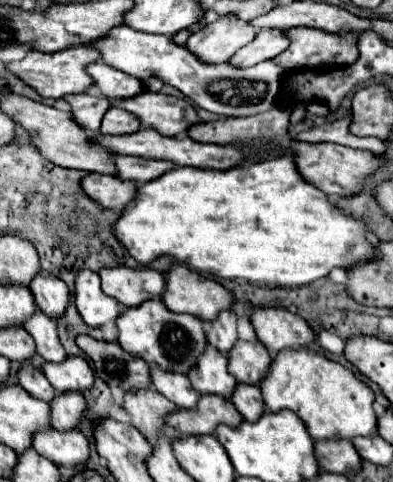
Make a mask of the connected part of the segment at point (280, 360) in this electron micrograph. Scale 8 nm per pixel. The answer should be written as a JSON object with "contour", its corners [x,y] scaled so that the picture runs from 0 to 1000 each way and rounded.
{"contour":[[[718,726],[692,755],[687,768],[677,772],[672,788],[662,788],[662,809],[667,809],[667,830],[687,855],[707,851],[743,851],[774,880],[784,900],[799,913],[860,913],[860,909],[901,909],[901,905],[947,905],[957,892],[957,859],[947,851],[952,838],[952,813],[901,780],[896,768],[875,763],[860,751],[835,747],[819,734],[799,734],[789,726]]]}

